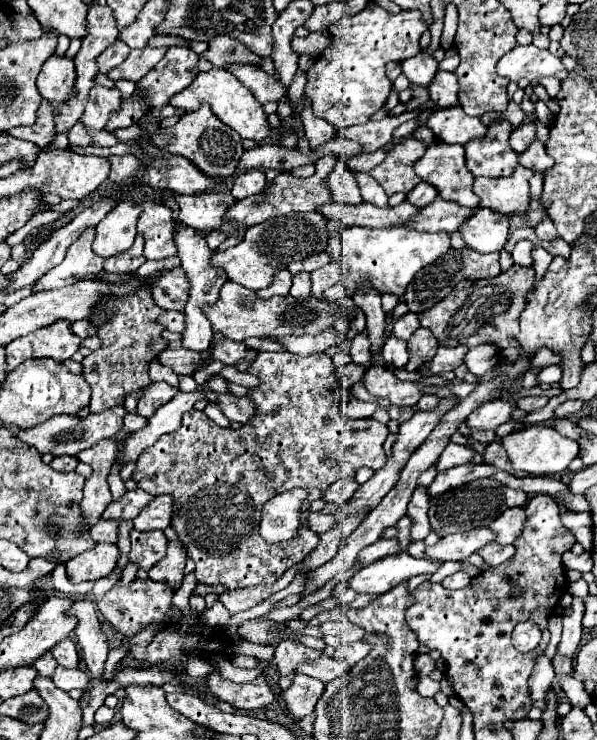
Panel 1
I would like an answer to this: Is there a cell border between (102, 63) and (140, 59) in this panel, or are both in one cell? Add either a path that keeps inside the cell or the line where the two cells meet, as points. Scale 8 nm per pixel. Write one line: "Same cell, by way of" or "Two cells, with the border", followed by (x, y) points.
Two cells, with the border (107, 75), (113, 68), (116, 68), (117, 66), (119, 66), (119, 64), (122, 64), (127, 59), (127, 56), (129, 56), (132, 49)

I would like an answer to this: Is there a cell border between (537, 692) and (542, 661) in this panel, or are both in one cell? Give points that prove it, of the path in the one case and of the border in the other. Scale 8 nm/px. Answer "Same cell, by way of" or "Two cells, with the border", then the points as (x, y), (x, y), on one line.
Same cell, by way of (542, 677)

